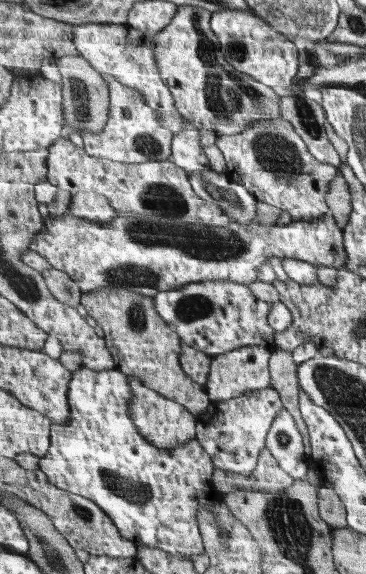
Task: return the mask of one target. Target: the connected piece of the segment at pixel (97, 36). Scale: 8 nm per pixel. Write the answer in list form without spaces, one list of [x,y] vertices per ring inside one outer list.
[[[89,22],[88,25],[72,26],[74,26],[74,41],[78,50],[93,67],[100,69],[102,74],[116,76],[126,86],[140,90],[148,105],[160,112],[160,122],[168,130],[172,130],[173,135],[178,134],[184,128],[186,119],[181,111],[178,111],[174,95],[170,87],[162,81],[162,75],[158,71],[158,61],[156,61],[156,51],[154,51],[156,35],[142,33],[126,23],[118,25],[118,23]]]

